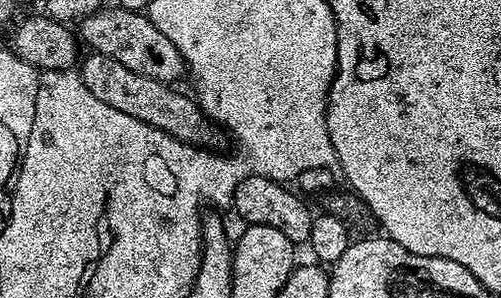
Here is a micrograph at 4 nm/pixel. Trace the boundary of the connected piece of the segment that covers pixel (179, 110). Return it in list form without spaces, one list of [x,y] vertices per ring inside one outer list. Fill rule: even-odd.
[[[90,53],[87,56],[87,59],[85,56],[81,60],[80,74],[88,93],[92,93],[96,101],[104,101],[104,105],[112,105],[112,109],[120,109],[120,113],[128,113],[128,117],[136,117],[136,121],[144,121],[176,137],[182,143],[193,143],[196,147],[209,148],[211,144],[221,141],[223,132],[214,131],[213,125],[210,124],[213,123],[211,116],[204,114],[197,98],[189,94],[186,96],[182,91],[174,91],[178,89],[169,83],[161,83],[140,73],[132,73],[132,69],[120,65],[120,61],[112,61],[97,53]]]

